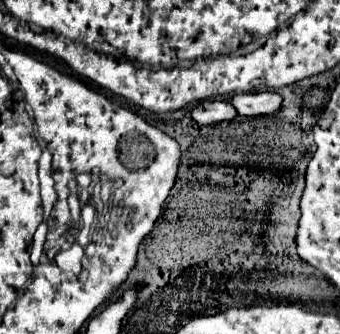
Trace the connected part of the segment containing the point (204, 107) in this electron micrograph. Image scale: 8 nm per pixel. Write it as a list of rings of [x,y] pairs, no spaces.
[[[213,99],[213,101],[203,101],[191,111],[191,117],[201,123],[201,125],[215,125],[221,121],[231,121],[237,117],[233,105],[227,99]]]

